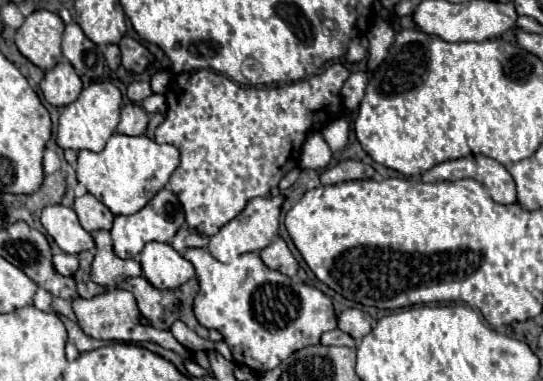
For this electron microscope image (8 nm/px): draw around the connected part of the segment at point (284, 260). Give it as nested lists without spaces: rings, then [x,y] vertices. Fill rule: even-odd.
[[[276,236],[274,242],[260,252],[260,258],[264,260],[264,264],[268,268],[278,270],[278,272],[284,272],[286,276],[294,276],[298,272],[298,262],[292,256],[288,244],[280,236]]]

